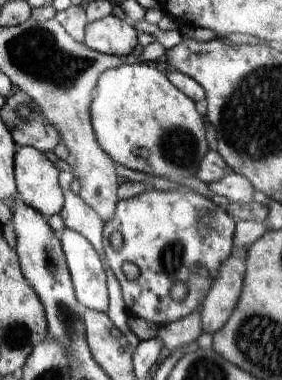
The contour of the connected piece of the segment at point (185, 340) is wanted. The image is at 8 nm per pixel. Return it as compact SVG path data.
M200 305L184 319L178 319L174 323L159 327L157 336L164 346L172 352L188 346L202 333L202 306Z

